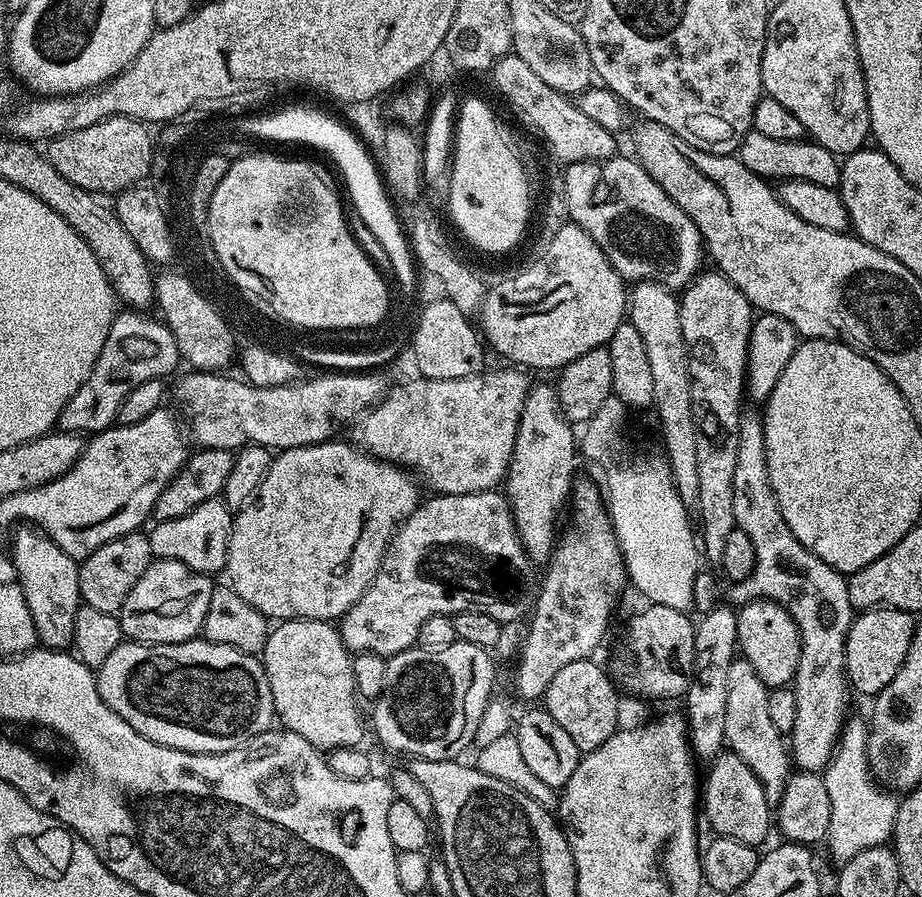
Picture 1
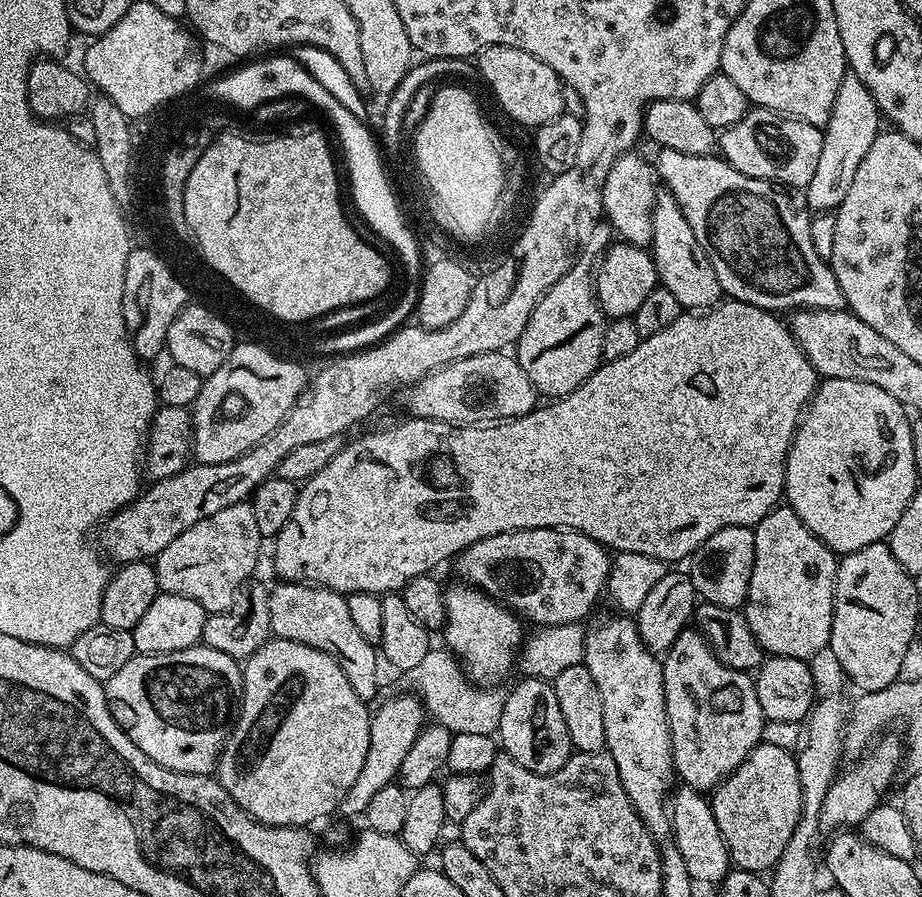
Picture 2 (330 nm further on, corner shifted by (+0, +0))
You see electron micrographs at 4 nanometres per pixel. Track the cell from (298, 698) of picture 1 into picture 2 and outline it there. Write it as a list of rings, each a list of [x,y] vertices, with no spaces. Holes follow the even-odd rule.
[[[280,582],[277,585],[277,588],[273,587],[268,594],[271,635],[281,640],[302,642],[306,646],[314,646],[314,650],[322,650],[326,654],[330,654],[330,658],[334,658],[334,662],[338,662],[338,666],[342,666],[342,674],[346,674],[350,686],[354,686],[354,694],[358,694],[358,698],[362,698],[365,702],[372,702],[376,691],[380,688],[381,661],[378,659],[378,652],[374,645],[366,642],[366,638],[362,638],[362,633],[354,627],[347,599],[339,592],[311,584]]]

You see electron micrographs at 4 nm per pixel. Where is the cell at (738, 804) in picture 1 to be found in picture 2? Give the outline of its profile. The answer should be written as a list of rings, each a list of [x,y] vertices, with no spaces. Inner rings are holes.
[[[689,626],[683,628],[678,634],[678,638],[674,638],[674,646],[670,646],[667,655],[663,657],[664,665],[664,693],[666,694],[666,714],[668,715],[668,725],[670,726],[670,734],[672,735],[672,766],[677,777],[681,776],[683,783],[694,789],[696,792],[705,794],[711,793],[720,783],[730,775],[734,770],[738,770],[738,766],[742,766],[742,762],[756,749],[756,745],[764,739],[764,725],[766,723],[762,714],[762,706],[758,706],[758,694],[753,677],[747,672],[739,672],[730,666],[726,666],[712,652],[712,648],[704,641],[702,633],[696,631],[695,627]]]

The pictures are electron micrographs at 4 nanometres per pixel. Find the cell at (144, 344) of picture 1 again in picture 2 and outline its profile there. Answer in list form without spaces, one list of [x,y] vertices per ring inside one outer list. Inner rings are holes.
[[[136,247],[129,251],[126,258],[122,310],[132,337],[132,345],[141,361],[149,362],[159,352],[165,351],[170,322],[174,322],[176,315],[184,309],[182,302],[186,288],[173,272],[171,263],[167,259],[164,261],[158,253],[151,252],[148,248]]]

